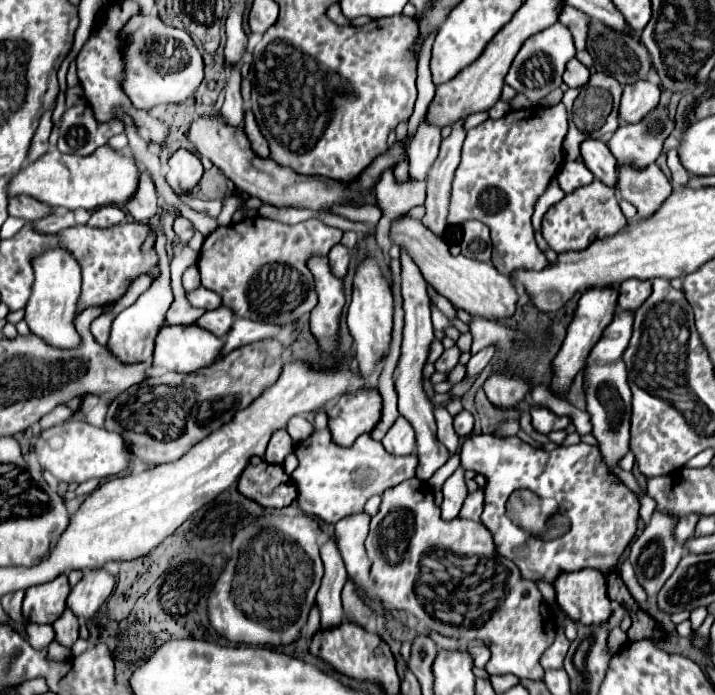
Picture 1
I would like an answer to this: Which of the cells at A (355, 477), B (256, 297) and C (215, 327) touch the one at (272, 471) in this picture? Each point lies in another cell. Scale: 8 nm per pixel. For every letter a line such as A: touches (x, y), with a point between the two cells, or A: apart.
A: touches (295, 488)
B: apart
C: apart

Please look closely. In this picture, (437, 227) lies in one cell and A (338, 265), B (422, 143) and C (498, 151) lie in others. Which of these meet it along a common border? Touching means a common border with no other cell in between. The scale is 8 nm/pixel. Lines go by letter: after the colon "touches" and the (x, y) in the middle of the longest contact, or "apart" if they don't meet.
A: apart
B: touches (435, 160)
C: touches (453, 178)

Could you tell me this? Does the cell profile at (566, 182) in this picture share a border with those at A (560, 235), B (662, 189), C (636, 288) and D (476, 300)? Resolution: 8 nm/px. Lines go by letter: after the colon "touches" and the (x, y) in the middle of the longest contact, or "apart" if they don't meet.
A: touches (579, 187)
B: apart
C: apart
D: apart

